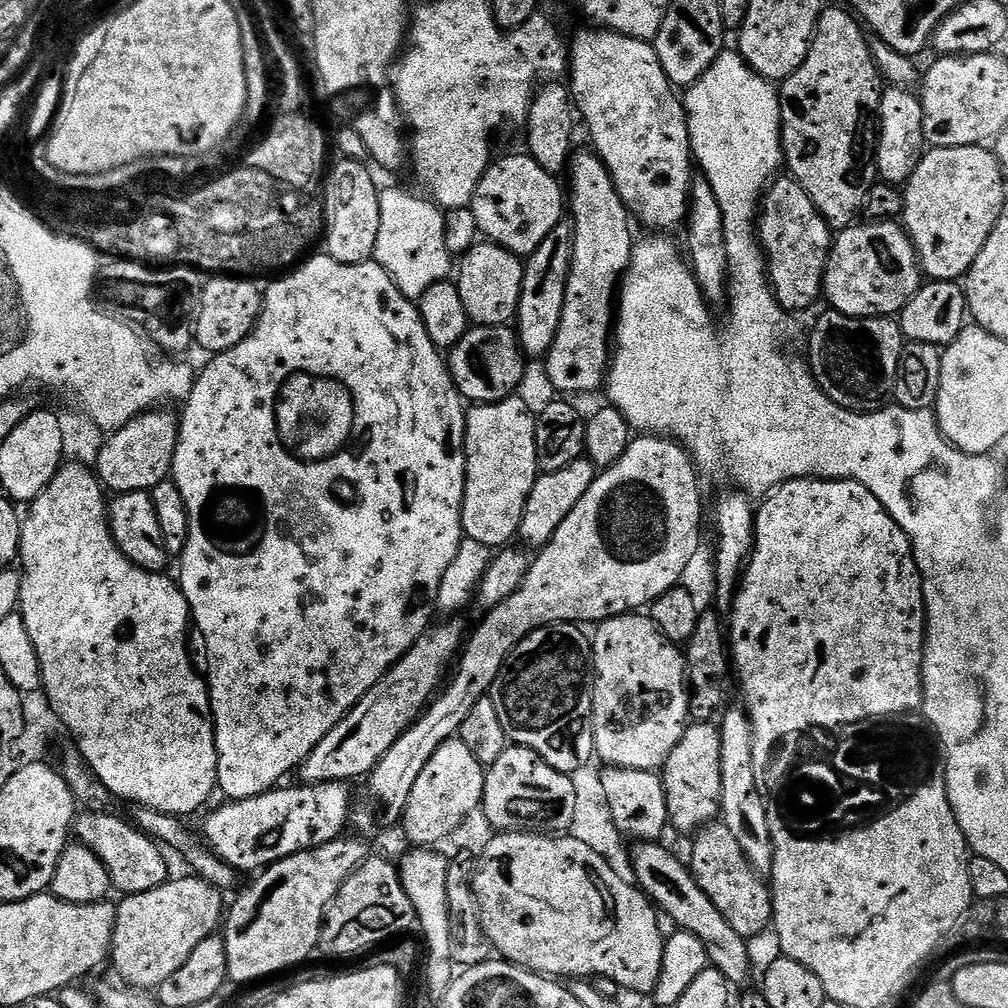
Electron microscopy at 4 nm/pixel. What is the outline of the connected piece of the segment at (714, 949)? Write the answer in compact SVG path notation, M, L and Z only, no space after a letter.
M636 842L631 845L636 884L640 891L652 901L660 912L670 914L670 918L674 918L679 931L694 934L708 945L709 965L717 968L728 979L729 985L737 986L736 984L746 983L752 976L752 956L748 953L749 941L742 934L738 934L738 930L734 930L730 926L730 922L726 922L726 918L722 918L722 914L718 914L718 906L714 906L714 902L710 902L710 898L706 898L706 890L702 890L698 886L698 882L692 877L689 865L685 861L683 864L670 849L663 848L662 845L663 843L660 842Z

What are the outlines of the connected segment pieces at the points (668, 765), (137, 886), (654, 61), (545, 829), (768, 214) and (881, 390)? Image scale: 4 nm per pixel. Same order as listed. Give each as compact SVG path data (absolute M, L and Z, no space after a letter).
M693 723L684 731L682 742L674 746L670 758L664 763L662 779L668 803L671 827L680 832L695 834L720 816L722 798L722 742L715 723Z
M84 812L74 825L75 839L104 863L117 893L145 892L168 883L170 873L161 845L116 815L112 812Z
M588 26L585 32L580 32L570 40L570 91L575 107L582 117L582 124L588 127L588 132L592 135L592 140L596 143L594 147L595 155L607 166L608 172L612 176L614 186L622 198L622 202L628 208L629 213L637 221L641 220L652 230L668 230L664 228L676 228L685 223L690 213L690 193L692 190L692 178L694 175L694 157L692 155L692 143L688 133L688 115L684 112L684 101L678 95L677 89L668 80L666 70L662 70L662 62L658 62L658 54L655 47L647 40L639 40L633 36L624 36L620 32L610 32L607 30L597 30Z
M509 746L484 774L482 813L500 832L564 834L574 819L575 792L571 775L554 770L534 750Z
M777 178L772 181L758 213L758 239L764 249L772 293L785 312L804 312L816 299L821 299L834 232L797 180Z
M828 310L812 328L806 359L820 389L838 406L852 412L878 412L893 399L905 343L899 319L844 316Z

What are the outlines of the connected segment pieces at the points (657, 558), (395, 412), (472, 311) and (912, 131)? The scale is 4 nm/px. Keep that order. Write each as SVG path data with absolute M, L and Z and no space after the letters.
M637 435L628 444L626 454L614 462L614 466L603 469L595 482L582 494L582 502L570 510L566 522L558 526L554 538L539 549L540 556L531 561L528 573L520 589L506 602L487 613L488 616L476 628L476 633L466 640L462 657L459 659L460 670L452 680L448 689L445 687L424 709L419 720L407 728L394 742L390 751L378 762L378 766L367 777L368 785L364 793L359 793L352 810L351 827L357 828L359 835L373 838L379 832L401 823L406 802L410 798L410 790L414 790L414 782L418 782L418 774L430 758L434 758L434 750L442 746L442 742L453 739L459 733L462 722L470 715L470 710L480 700L491 693L500 669L529 634L548 624L579 625L580 620L596 620L603 622L613 616L635 613L647 609L659 596L666 594L681 583L684 571L692 564L696 551L700 548L700 523L704 520L704 500L700 497L701 473L698 471L692 455L677 441L662 436Z
M327 254L307 260L305 259L295 270L289 271L285 275L289 275L285 280L276 280L269 288L266 288L264 309L260 312L260 320L256 324L256 329L237 348L215 353L209 359L212 361L204 369L199 369L196 385L192 387L192 392L183 405L183 408L185 407L184 416L182 412L179 417L180 437L172 463L171 479L176 481L178 490L186 502L186 510L190 518L188 541L184 547L184 553L178 558L178 564L180 564L178 583L181 590L184 591L184 597L188 599L195 631L196 628L200 631L200 636L204 639L204 648L208 651L206 683L208 696L212 700L212 724L216 728L216 753L218 754L216 786L219 795L224 795L224 798L229 801L245 800L266 794L283 781L280 780L283 776L288 776L291 772L293 775L306 757L312 753L314 746L318 746L318 742L322 742L322 738L326 738L326 734L330 734L330 730L334 730L334 726L338 726L338 722L342 722L344 715L412 649L418 637L423 632L427 632L433 623L432 608L434 612L437 607L436 595L442 586L442 574L446 574L446 570L450 570L450 562L454 562L454 558L458 554L460 541L465 539L462 510L464 509L464 487L466 486L466 450L464 449L466 401L452 380L452 374L448 370L441 349L436 348L434 342L430 342L430 334L426 334L426 326L420 317L419 307L413 301L405 298L402 290L398 290L398 286L390 278L390 274L386 274L386 270L378 263L343 264Z
M477 242L463 257L462 263L464 265L458 268L458 283L469 321L485 328L507 325L520 305L525 261L497 244Z
M888 86L880 99L876 171L885 184L907 185L926 151L922 102L919 95L912 91L908 86Z

